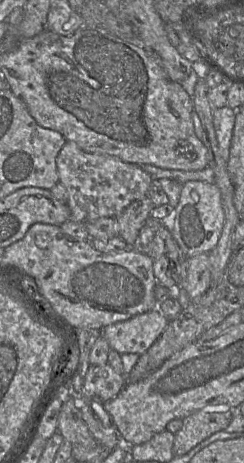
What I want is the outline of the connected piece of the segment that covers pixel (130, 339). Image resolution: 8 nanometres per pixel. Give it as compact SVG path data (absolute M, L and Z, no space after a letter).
M158 308L116 322L102 330L110 348L119 354L143 354L159 338L169 321Z

